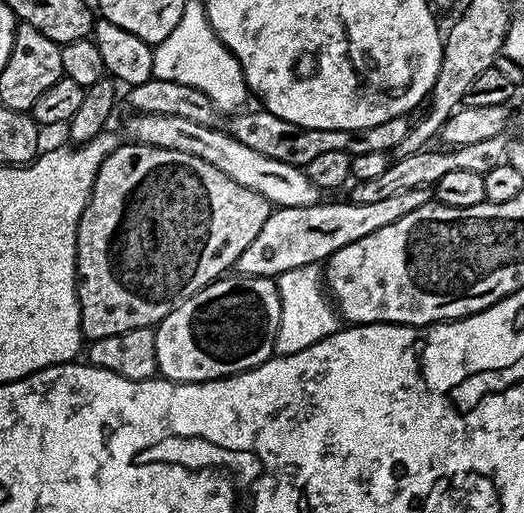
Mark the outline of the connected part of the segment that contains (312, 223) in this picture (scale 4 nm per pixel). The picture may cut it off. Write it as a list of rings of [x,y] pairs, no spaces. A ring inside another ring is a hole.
[[[424,185],[417,189],[405,189],[401,193],[393,193],[393,197],[385,197],[382,201],[370,205],[350,201],[344,203],[320,201],[308,207],[275,207],[265,225],[261,225],[261,233],[253,237],[253,242],[235,262],[234,270],[241,275],[277,277],[301,265],[322,264],[330,259],[333,253],[337,253],[337,249],[345,249],[345,245],[353,245],[353,241],[361,241],[361,237],[369,237],[369,233],[377,233],[377,229],[393,225],[393,221],[401,221],[405,213],[421,209],[421,205],[432,202],[432,199],[432,188]]]

